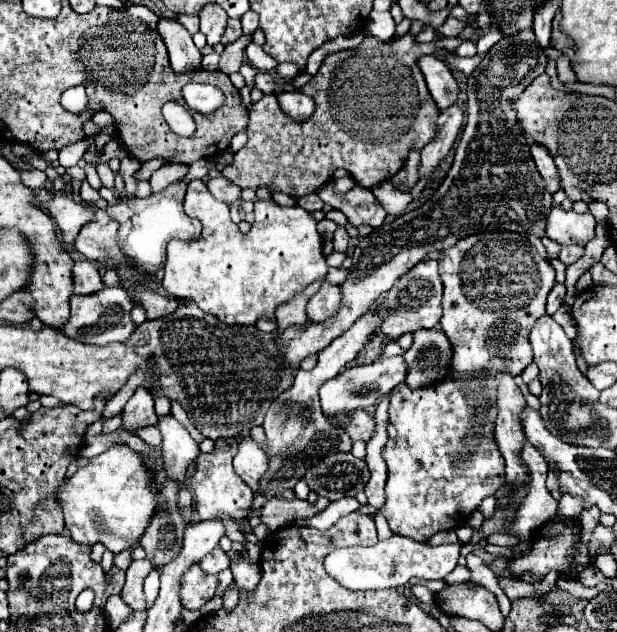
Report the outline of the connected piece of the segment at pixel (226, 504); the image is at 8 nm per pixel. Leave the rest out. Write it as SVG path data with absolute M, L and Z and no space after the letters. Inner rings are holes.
M221 438L215 440L215 448L209 454L199 454L195 460L195 474L191 476L189 484L195 498L195 512L201 520L207 518L231 518L233 522L241 524L251 514L251 502L253 502L253 490L239 478L239 474L233 470L233 456L237 452L237 438Z

